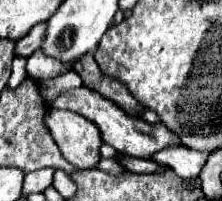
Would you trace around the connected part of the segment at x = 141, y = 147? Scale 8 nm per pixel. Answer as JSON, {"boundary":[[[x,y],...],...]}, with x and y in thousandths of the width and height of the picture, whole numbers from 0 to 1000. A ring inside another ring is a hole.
{"boundary":[[[378,423],[351,433],[351,443],[315,443],[288,473],[270,473],[234,512],[234,532],[252,532],[252,542],[306,542],[306,552],[333,552],[351,572],[378,572],[387,592],[405,592],[441,632],[468,711],[486,711],[523,751],[568,761],[568,771],[595,771],[595,781],[676,791],[676,771],[694,771],[703,751],[721,751],[721,741],[739,741],[757,721],[802,721],[793,662],[757,652],[730,612],[721,622],[667,622],[649,592],[586,582],[523,512],[505,512],[495,493],[459,483],[450,463],[432,463],[432,453],[414,453],[414,443],[378,433]]]}

